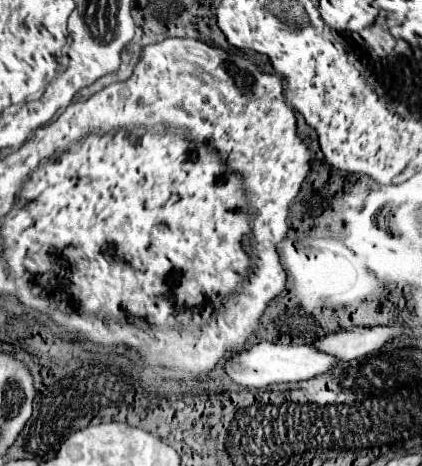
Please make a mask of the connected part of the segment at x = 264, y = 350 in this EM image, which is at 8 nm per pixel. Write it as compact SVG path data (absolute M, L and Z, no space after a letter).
M259 341L255 345L249 345L241 353L235 353L227 363L225 363L225 373L231 381L243 387L255 387L261 389L271 383L287 383L287 381L303 381L311 379L315 375L325 373L337 363L333 355L323 355L315 351L309 345L281 345L281 343L269 343L269 341Z

